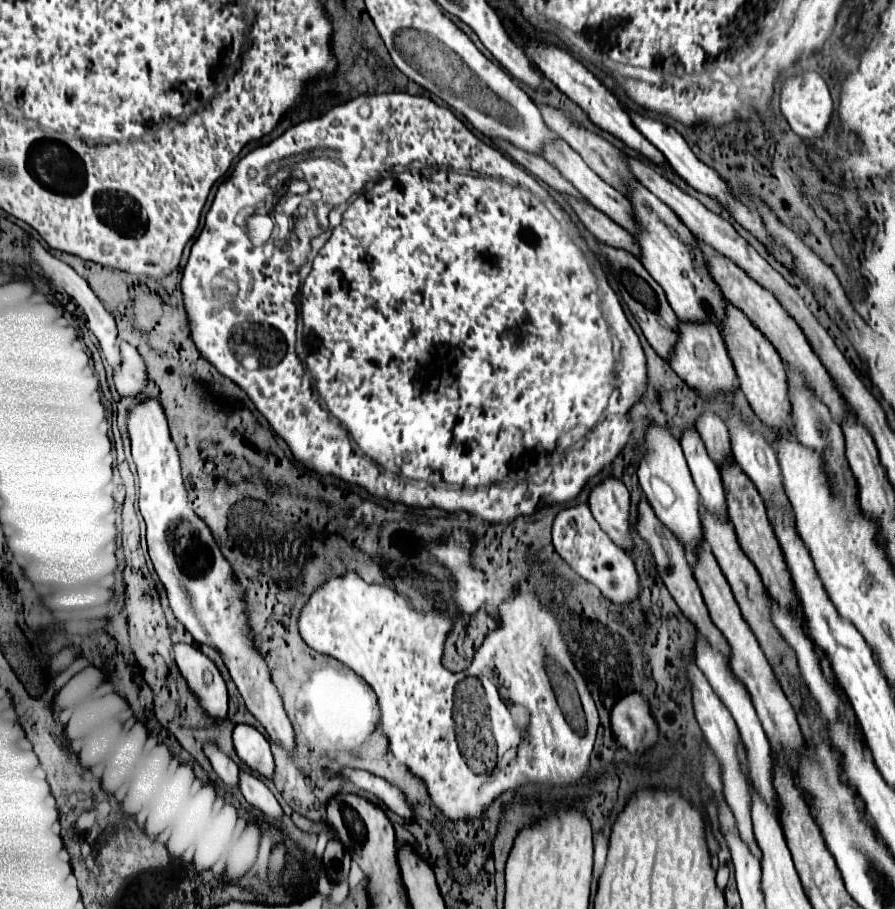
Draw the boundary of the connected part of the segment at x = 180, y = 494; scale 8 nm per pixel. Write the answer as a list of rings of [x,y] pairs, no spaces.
[[[156,400],[138,404],[128,416],[128,432],[132,440],[132,458],[140,476],[140,512],[148,528],[148,552],[158,578],[168,592],[174,616],[198,644],[208,644],[222,654],[248,710],[262,722],[272,740],[292,750],[292,724],[284,712],[282,698],[272,684],[270,668],[254,642],[248,624],[246,592],[230,562],[220,552],[208,524],[190,506],[180,472],[180,456],[170,438],[162,406]]]

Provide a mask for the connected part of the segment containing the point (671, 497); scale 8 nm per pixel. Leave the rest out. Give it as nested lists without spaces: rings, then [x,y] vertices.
[[[650,426],[646,432],[646,438],[644,438],[644,444],[646,444],[646,454],[644,454],[640,468],[638,468],[640,486],[644,490],[648,504],[652,506],[654,514],[658,516],[658,520],[684,546],[688,564],[692,568],[694,566],[694,554],[698,552],[696,548],[700,542],[704,542],[704,530],[702,530],[702,520],[700,520],[702,502],[700,502],[700,494],[696,492],[696,486],[692,482],[692,476],[688,472],[680,442],[676,438],[672,438],[672,434],[668,430]]]

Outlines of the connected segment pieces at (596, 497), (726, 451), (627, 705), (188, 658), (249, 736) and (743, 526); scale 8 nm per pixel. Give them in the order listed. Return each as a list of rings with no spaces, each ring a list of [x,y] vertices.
[[[606,478],[590,494],[590,510],[608,534],[608,538],[624,552],[634,550],[630,536],[630,492],[616,478]]]
[[[706,410],[704,416],[698,420],[698,432],[704,440],[706,452],[712,458],[712,462],[720,468],[724,462],[732,460],[732,442],[730,442],[730,434],[726,424],[712,412]]]
[[[628,694],[612,708],[612,730],[616,740],[634,752],[644,752],[658,738],[648,702],[640,694]]]
[[[174,644],[174,654],[182,676],[196,696],[200,696],[202,708],[208,714],[218,716],[218,720],[224,718],[228,714],[228,692],[216,664],[192,644]]]
[[[236,724],[236,728],[234,728],[234,748],[248,768],[252,768],[252,770],[256,770],[256,772],[260,772],[268,778],[272,776],[274,760],[272,760],[270,744],[262,736],[262,732],[258,732],[254,726]]]
[[[728,462],[722,468],[722,480],[724,480],[724,492],[728,500],[728,512],[730,512],[730,522],[734,524],[738,544],[744,548],[744,554],[754,562],[758,568],[764,586],[772,594],[772,598],[782,606],[782,608],[792,608],[800,612],[800,598],[796,594],[796,588],[792,584],[792,576],[788,576],[788,564],[784,560],[784,552],[780,548],[780,542],[776,540],[774,528],[766,516],[766,506],[760,494],[756,492],[754,484],[748,480],[748,476],[742,474],[740,466],[736,462]]]

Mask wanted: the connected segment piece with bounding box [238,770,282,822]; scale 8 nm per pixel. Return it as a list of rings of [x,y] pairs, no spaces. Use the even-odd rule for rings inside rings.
[[[240,770],[240,780],[238,786],[246,798],[246,802],[254,808],[258,808],[266,820],[280,820],[282,818],[282,808],[278,804],[278,800],[274,798],[274,794],[266,788],[266,784],[254,776],[252,772]]]

